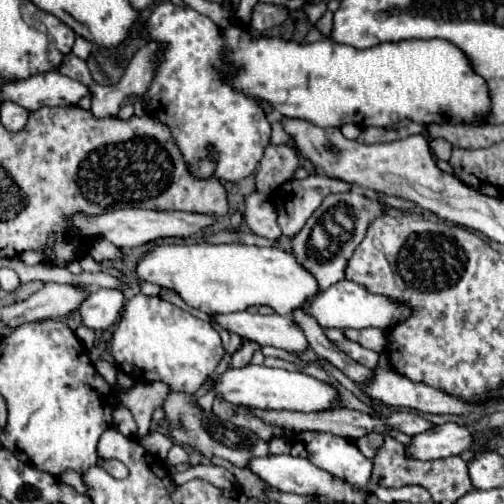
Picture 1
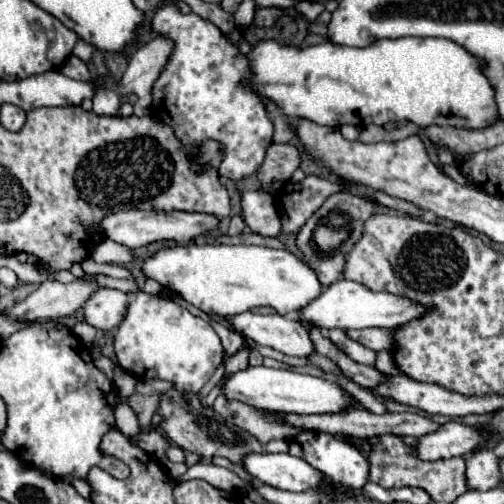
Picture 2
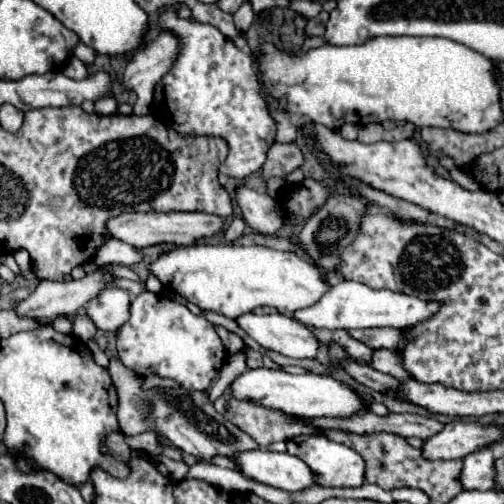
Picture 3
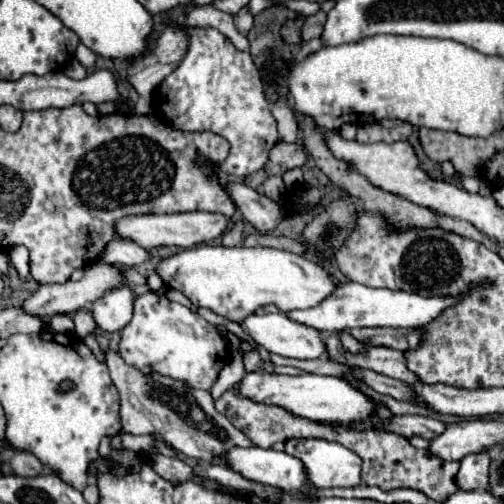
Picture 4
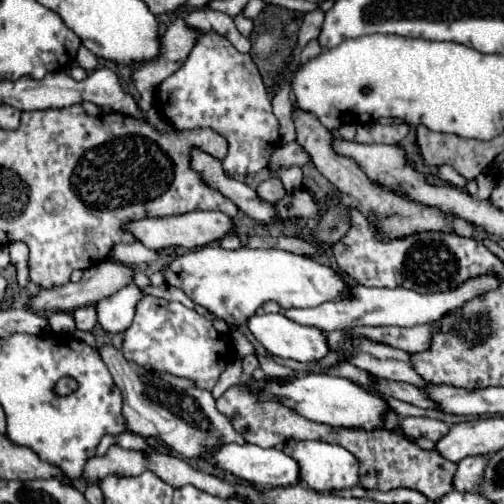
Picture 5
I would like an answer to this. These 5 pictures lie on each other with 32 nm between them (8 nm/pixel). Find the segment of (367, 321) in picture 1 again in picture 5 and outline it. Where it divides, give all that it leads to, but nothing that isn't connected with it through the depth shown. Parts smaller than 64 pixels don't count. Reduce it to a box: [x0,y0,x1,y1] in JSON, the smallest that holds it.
[282,274,502,332]

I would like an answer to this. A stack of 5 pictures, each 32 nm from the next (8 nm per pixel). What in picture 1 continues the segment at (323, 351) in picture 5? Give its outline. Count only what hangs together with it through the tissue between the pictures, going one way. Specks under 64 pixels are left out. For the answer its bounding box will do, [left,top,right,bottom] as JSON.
[212,312,310,356]

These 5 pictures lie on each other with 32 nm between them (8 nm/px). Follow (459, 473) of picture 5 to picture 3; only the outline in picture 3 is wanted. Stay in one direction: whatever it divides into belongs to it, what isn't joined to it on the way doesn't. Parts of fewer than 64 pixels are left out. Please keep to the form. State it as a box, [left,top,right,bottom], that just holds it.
[460,448,494,490]

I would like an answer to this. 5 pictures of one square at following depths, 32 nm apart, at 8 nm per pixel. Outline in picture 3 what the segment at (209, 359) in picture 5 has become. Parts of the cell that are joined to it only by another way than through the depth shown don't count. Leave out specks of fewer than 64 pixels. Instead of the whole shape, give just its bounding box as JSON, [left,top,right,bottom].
[118,292,226,390]

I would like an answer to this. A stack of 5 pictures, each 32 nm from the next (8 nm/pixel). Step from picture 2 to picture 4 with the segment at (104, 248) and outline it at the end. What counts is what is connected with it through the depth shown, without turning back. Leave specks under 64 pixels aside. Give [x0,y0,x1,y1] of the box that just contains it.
[100,240,152,266]

